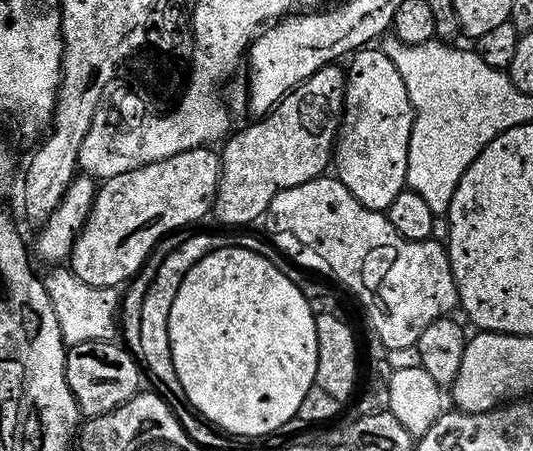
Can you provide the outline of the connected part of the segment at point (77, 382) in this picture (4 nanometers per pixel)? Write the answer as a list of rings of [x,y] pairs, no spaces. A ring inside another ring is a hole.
[[[115,342],[76,343],[67,354],[67,381],[79,403],[79,411],[84,417],[109,416],[121,406],[140,395],[145,388],[145,373],[139,361],[126,347],[118,348]]]

